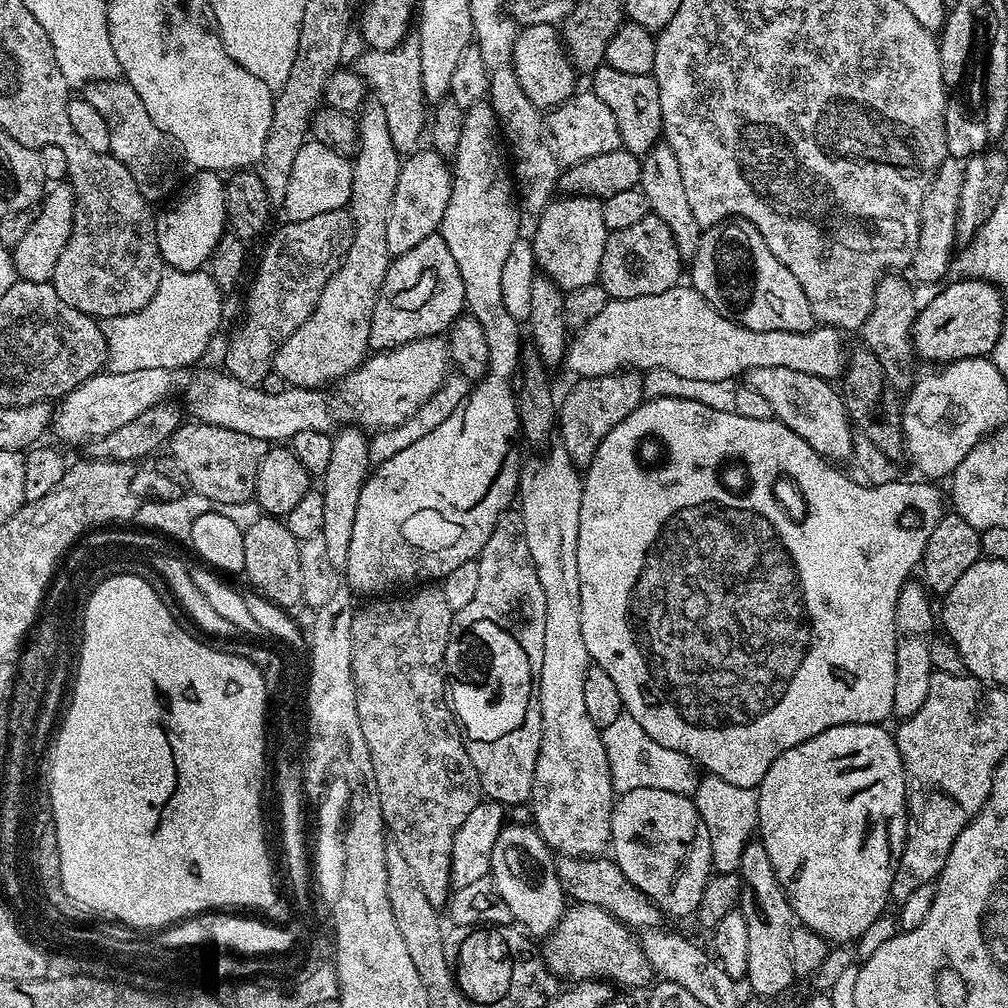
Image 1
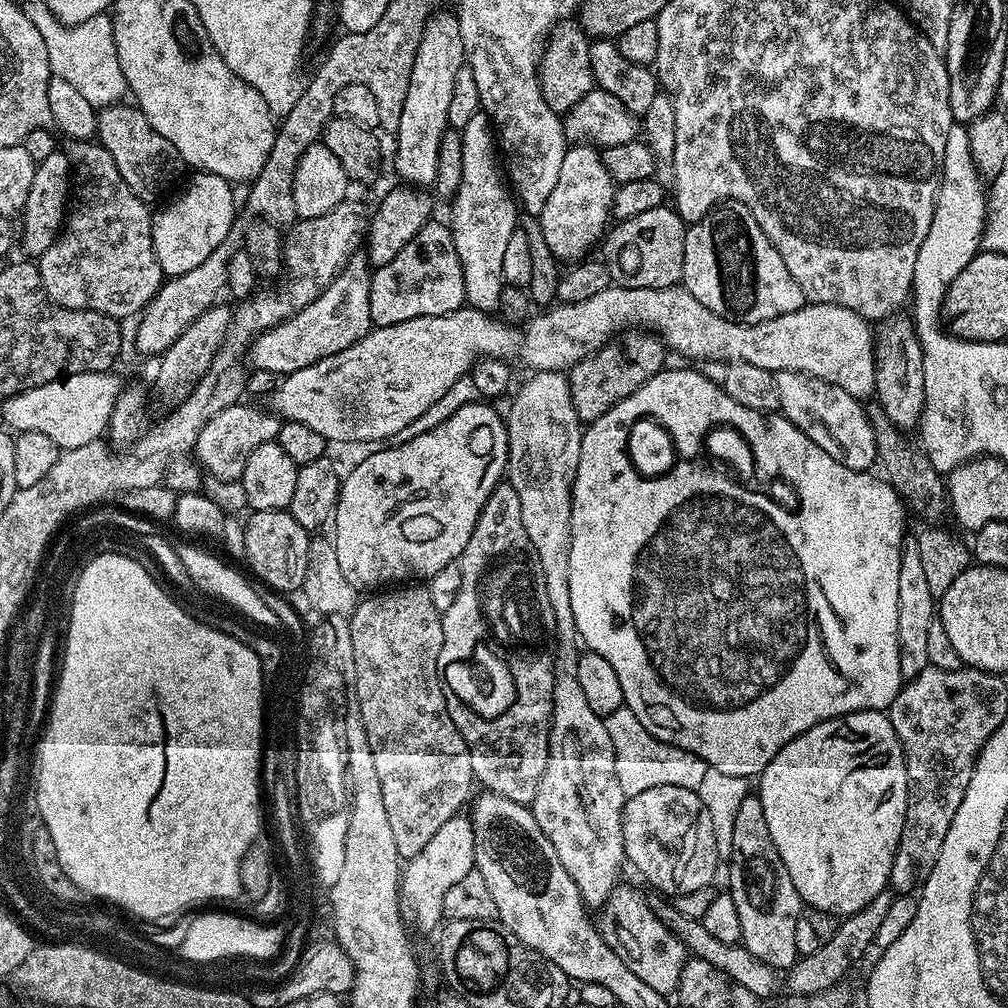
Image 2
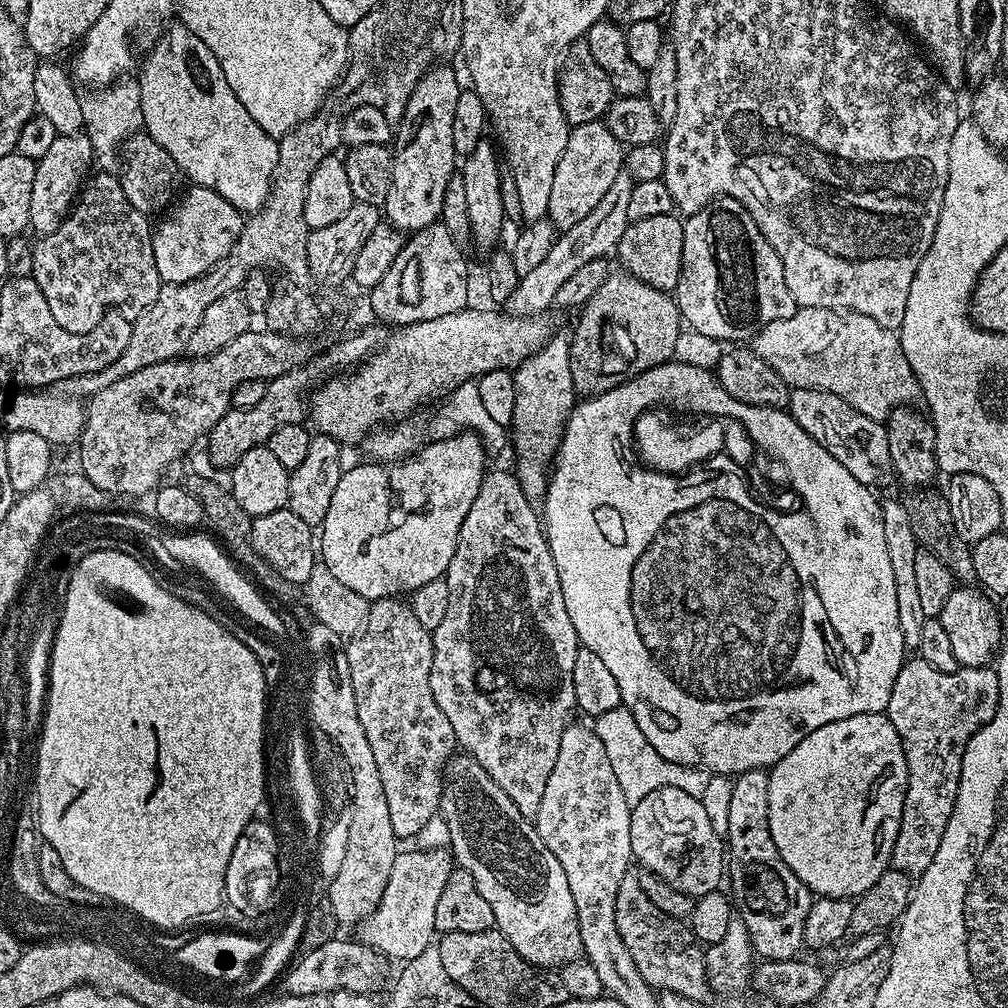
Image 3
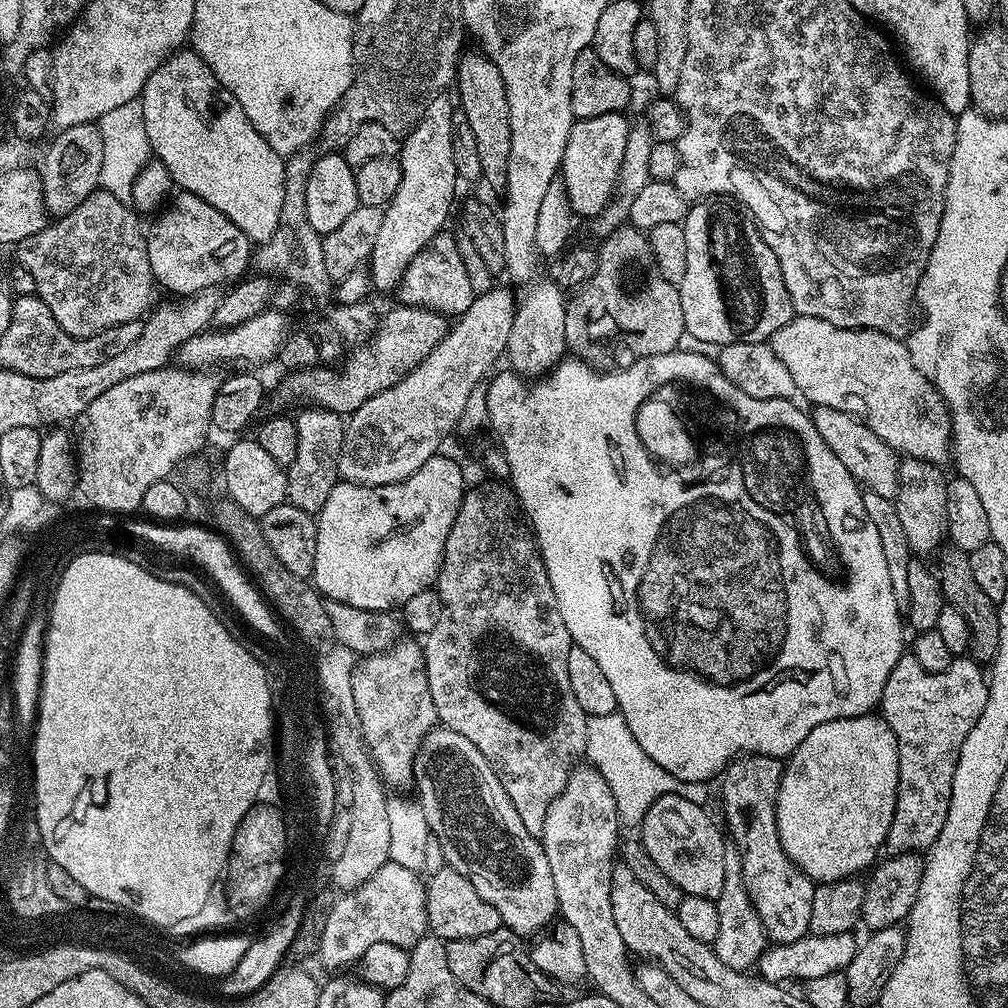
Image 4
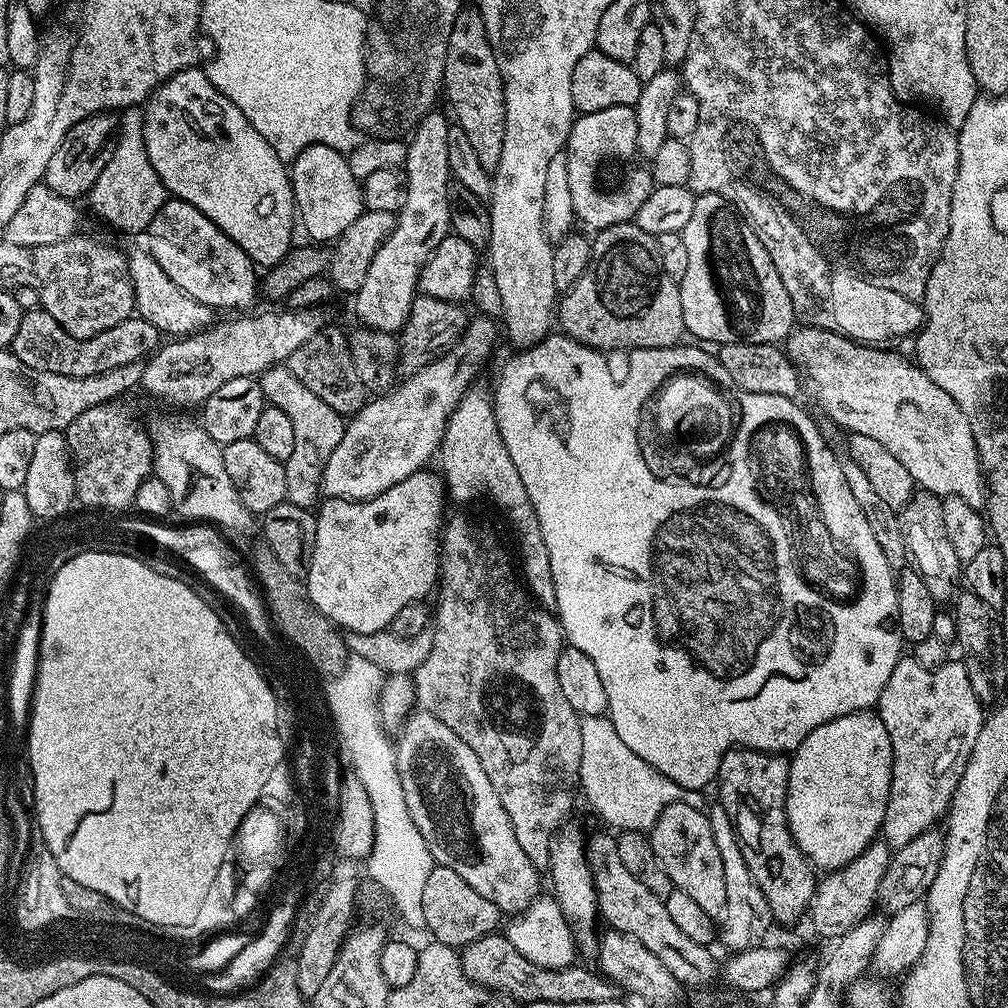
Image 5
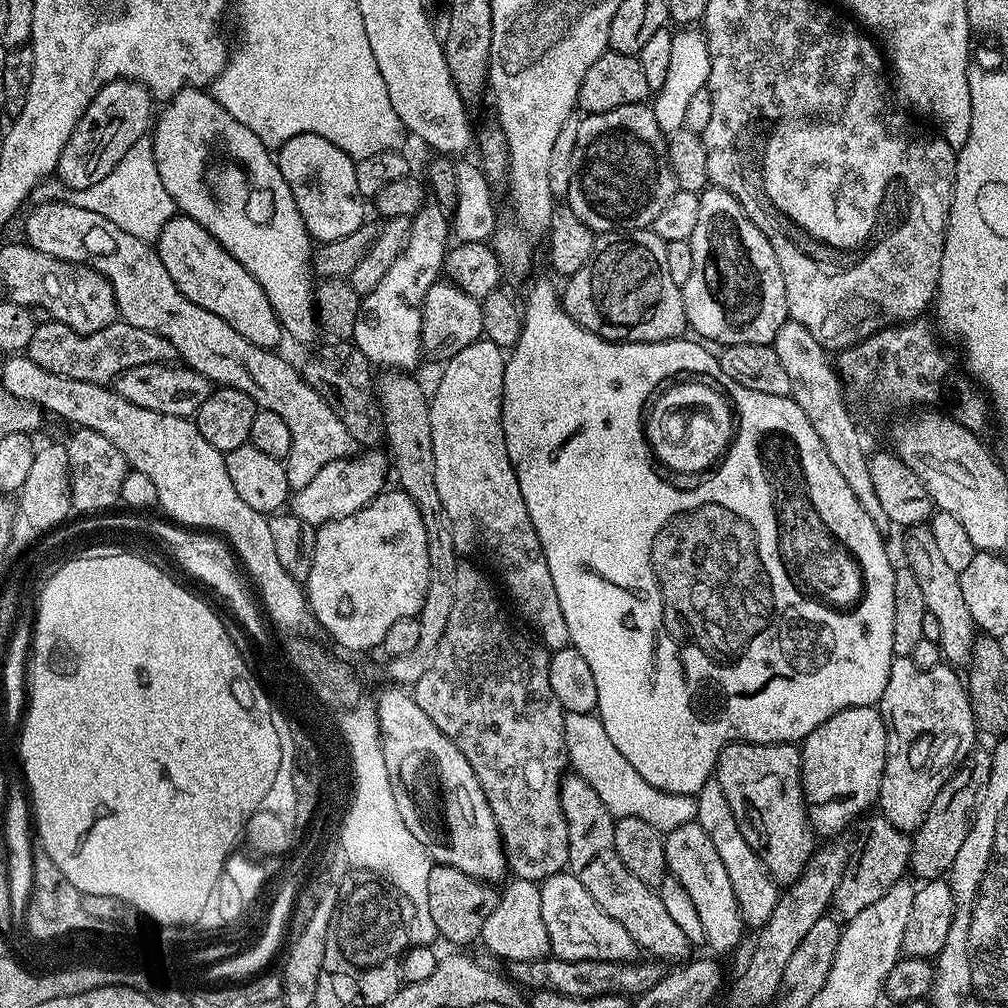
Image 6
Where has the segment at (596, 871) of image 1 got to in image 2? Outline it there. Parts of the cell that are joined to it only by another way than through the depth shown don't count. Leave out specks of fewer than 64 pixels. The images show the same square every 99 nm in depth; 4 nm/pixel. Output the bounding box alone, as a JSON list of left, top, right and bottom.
[608,882,686,994]

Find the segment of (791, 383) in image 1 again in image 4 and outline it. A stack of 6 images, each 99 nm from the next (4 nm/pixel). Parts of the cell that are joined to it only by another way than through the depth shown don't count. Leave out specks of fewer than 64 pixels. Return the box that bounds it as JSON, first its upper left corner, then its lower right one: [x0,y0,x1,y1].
[810,407,900,498]

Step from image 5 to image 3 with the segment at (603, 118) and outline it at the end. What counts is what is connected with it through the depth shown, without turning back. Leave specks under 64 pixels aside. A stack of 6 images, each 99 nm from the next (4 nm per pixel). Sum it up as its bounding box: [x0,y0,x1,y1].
[547,120,625,230]

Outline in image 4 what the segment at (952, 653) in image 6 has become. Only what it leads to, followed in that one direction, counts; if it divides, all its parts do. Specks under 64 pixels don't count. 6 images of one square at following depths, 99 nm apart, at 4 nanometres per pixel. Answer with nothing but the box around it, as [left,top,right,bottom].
[894,460,948,558]

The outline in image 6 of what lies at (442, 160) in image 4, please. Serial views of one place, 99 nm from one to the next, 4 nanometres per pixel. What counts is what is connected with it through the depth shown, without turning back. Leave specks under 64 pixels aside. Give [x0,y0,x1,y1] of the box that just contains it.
[351,202,450,370]

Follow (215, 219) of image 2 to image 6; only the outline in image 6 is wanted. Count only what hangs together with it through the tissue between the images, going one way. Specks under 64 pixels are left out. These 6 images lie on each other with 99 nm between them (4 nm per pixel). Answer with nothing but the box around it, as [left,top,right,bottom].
[154,214,282,350]

